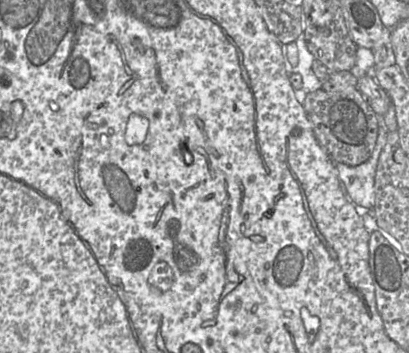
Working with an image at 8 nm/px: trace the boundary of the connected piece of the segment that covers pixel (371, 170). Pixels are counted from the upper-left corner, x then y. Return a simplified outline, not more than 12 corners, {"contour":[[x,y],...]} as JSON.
{"contour":[[381,149],[358,166],[335,163],[357,206],[375,204],[374,180]]}

